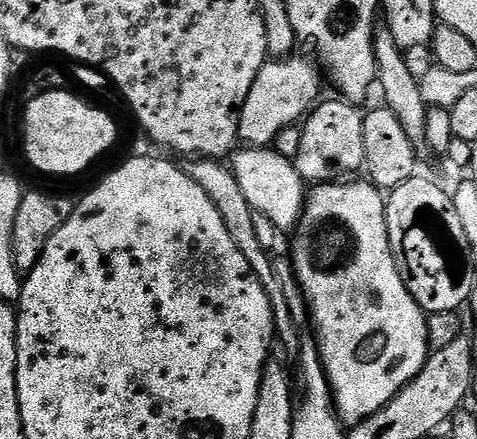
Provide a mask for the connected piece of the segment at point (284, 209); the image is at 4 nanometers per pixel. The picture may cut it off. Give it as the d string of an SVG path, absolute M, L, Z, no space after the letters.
M242 145L233 152L228 166L253 211L268 217L279 232L290 233L297 228L298 220L302 218L302 208L306 206L308 187L291 160L281 156L273 146Z

